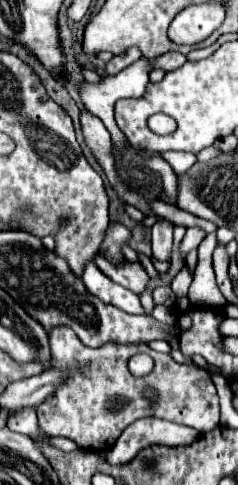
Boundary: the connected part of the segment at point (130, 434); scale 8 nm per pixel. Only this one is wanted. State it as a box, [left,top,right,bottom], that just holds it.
[107,418,199,466]

